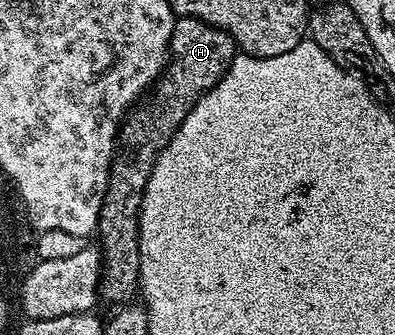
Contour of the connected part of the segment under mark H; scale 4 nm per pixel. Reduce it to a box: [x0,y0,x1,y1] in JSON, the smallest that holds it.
[96,17,237,306]

